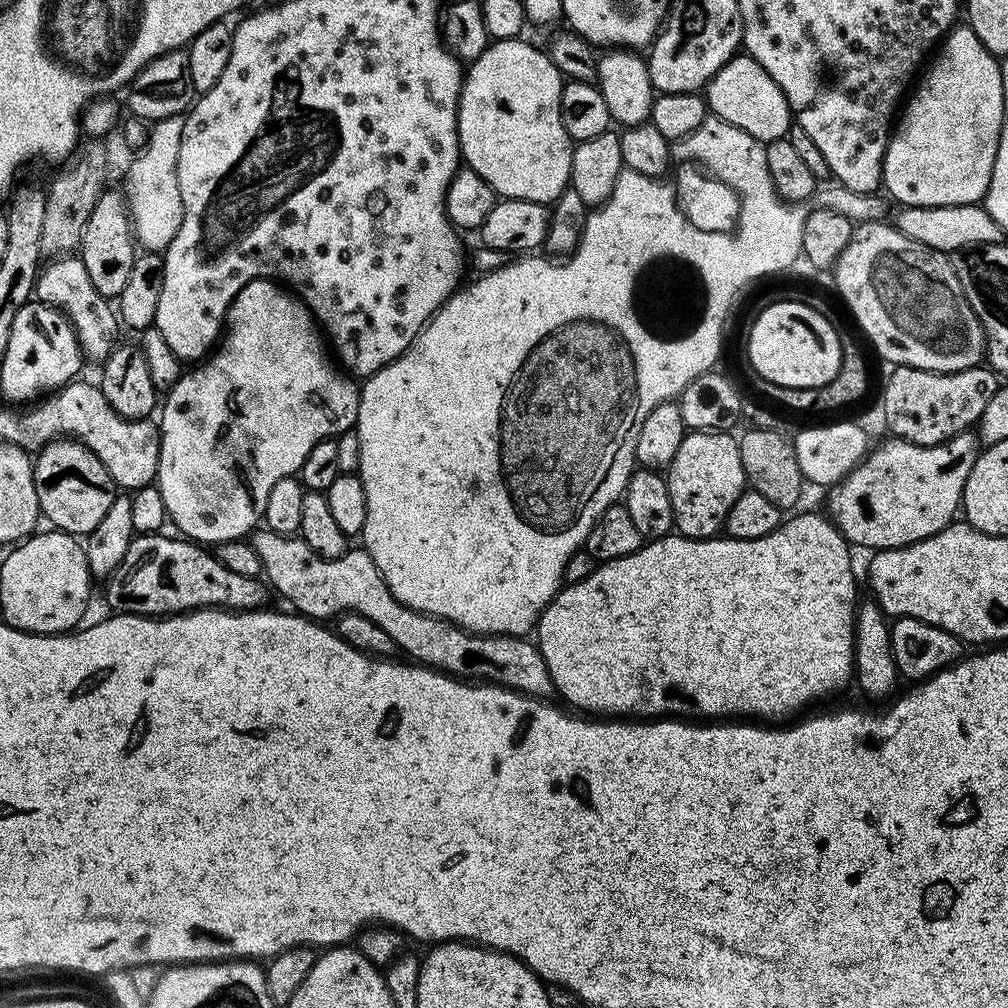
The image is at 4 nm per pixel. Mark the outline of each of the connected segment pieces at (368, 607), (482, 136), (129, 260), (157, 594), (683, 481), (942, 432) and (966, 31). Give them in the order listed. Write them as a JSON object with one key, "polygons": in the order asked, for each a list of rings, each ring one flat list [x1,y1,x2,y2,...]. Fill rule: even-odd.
{"polygons":[[[256,530,251,533,250,542,254,546,258,558,262,558,263,575,266,577,267,583,271,585,274,592,274,587,276,587,277,594,285,596,293,604,289,605,299,615,307,616,309,620,317,622,328,622,342,612,362,614,362,618,370,618,370,622,374,622,380,629,386,630,386,634,390,634,393,645,399,651,401,648,408,655,405,657,411,658,417,664,434,668,437,672,449,673,468,682,499,684,502,688,511,688,523,692,526,696,548,698,553,695,550,670,542,658,539,647,531,639,507,634,484,636,481,632,468,632,440,616,428,616,424,612,419,612,398,602,398,598,394,598,394,594,390,594,378,566,374,566,370,554,365,552,363,547,353,547,346,554,342,554,342,558,322,558,318,554,314,554,314,550,310,550,310,546,306,546,306,542,296,534,283,536,277,532]],[[524,38,515,40,498,40,489,43,488,49,476,60,467,65,464,72,464,84,460,88,460,101,456,107,456,129,460,139,460,154,463,163,467,167,473,168,478,175,495,190,497,197,509,200,533,200,539,204,548,206,555,202,564,189,569,187,572,178,572,149,574,141,566,134,562,126,562,114,560,113,560,99,564,89,565,77,556,69,551,55,540,48,535,48,532,44,527,44]],[[105,190,94,210,90,210,78,249,78,255,86,266,86,274,90,274,90,282,94,282,103,296,118,298,122,290,126,290,126,278,130,278,132,264,138,255,138,248,135,247,132,218,128,214,128,201,123,191]],[[164,535,133,536,126,554,122,554,122,562,103,581,104,600,113,613,163,618,198,608,256,610,263,605,260,603,269,592,263,579,242,578,242,574,234,574,217,560,207,547,187,538]],[[727,431,694,432,684,437,678,454,674,454,666,469,670,490,670,506,675,531,691,540,706,540,717,535,725,527,736,499,746,491,744,467,740,457,737,437]],[[896,366,891,371,884,384,884,420,892,427,891,435,927,448,945,444,959,432,969,431,998,387,997,373,988,366,961,372,923,372]],[[967,26,953,27,939,45,935,56,936,61,929,66,920,89,912,97,907,97,908,105,906,100,894,135,888,141,882,188,897,200,897,205,910,208,980,204,988,187,994,184,994,158,998,154,1002,122,1006,119,1000,60,986,50,986,46,982,46,982,38,978,38,978,34]]]}

